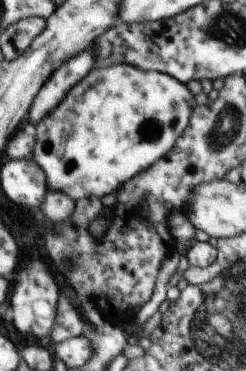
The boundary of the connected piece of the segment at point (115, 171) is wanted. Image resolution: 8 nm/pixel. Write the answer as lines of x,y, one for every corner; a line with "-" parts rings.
115,65
115,67
107,67
107,69
93,69
89,71
89,75
79,83
75,85
73,89
70,89
69,95
61,101
61,105
50,111
36,126
36,144
32,153
32,158
39,163
43,168
43,171
47,175
47,183
49,190
62,191
67,196
73,198
76,202
83,197
106,197
113,194
119,188
123,187
123,183
129,181
129,179
135,178
135,176
141,174
141,171
145,171
147,167
153,166
153,163
157,159
165,157
171,149
176,145
182,134
185,133
187,123
190,123
191,113
193,113
193,105
195,103
195,97
191,95
191,91
183,85
183,82
175,79
169,74
158,72
155,70
143,71
142,68
131,67
129,65

